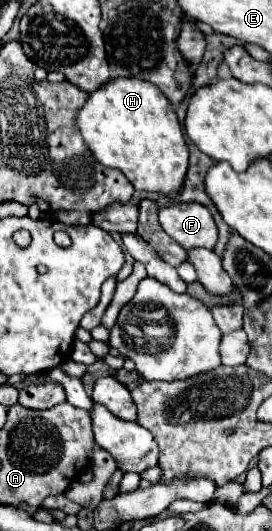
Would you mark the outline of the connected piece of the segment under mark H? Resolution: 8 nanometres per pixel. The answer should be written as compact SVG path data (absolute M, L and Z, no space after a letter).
M116 78L92 92L78 114L78 126L96 160L124 172L136 190L158 192L176 198L188 172L188 146L174 106L146 80Z

